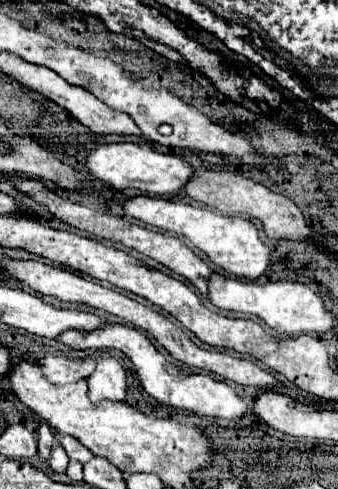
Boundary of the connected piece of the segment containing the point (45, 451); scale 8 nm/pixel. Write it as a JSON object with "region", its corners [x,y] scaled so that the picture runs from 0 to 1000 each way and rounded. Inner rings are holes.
{"region":[[[121,867],[115,875],[109,875],[109,888],[115,888],[115,908],[109,908],[109,928],[115,928],[115,937],[127,941],[127,945],[145,945],[145,933],[151,933],[151,916],[157,916],[157,908],[163,908],[163,892],[157,892],[157,879],[151,879],[151,871],[145,867]]]}

